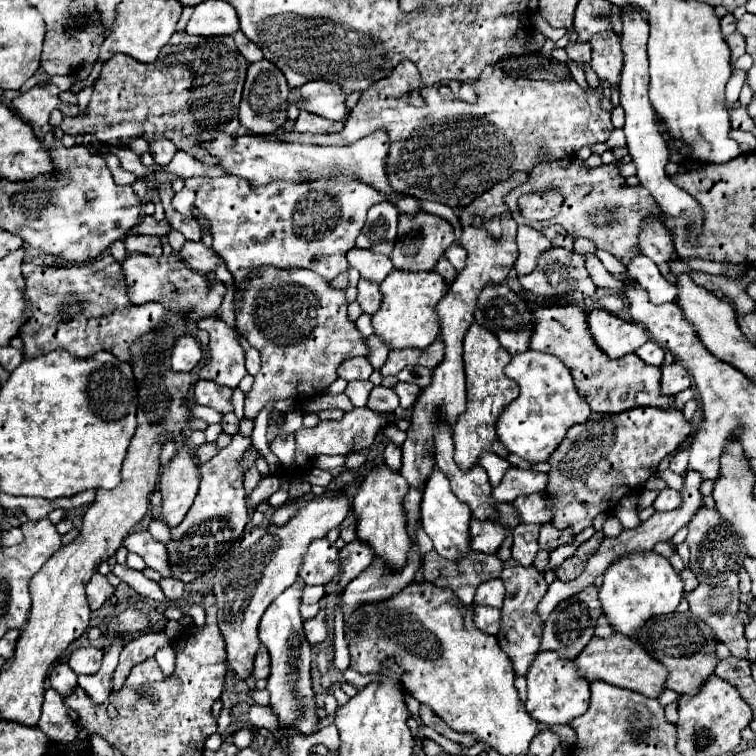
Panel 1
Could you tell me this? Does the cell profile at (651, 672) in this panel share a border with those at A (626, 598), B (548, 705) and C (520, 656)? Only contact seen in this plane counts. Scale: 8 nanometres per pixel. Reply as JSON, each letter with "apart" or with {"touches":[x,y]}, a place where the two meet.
{"A":{"touches":[625,635]},"B":{"touches":[580,671]},"C":"apart"}

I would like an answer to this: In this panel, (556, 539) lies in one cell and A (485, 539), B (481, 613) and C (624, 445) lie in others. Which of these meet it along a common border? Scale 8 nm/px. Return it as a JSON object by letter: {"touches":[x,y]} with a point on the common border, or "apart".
{"A":"apart","B":"apart","C":{"touches":[563,528]}}

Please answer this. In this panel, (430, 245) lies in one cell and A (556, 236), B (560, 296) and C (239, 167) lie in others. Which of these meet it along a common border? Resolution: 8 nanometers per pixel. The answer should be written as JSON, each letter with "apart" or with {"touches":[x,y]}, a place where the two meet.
{"A":"apart","B":"apart","C":{"touches":[409,213]}}

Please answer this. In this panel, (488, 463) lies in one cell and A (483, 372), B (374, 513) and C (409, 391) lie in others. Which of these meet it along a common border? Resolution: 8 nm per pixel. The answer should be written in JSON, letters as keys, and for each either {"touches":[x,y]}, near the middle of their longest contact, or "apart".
{"A":{"touches":[492,452]},"B":"apart","C":"apart"}

